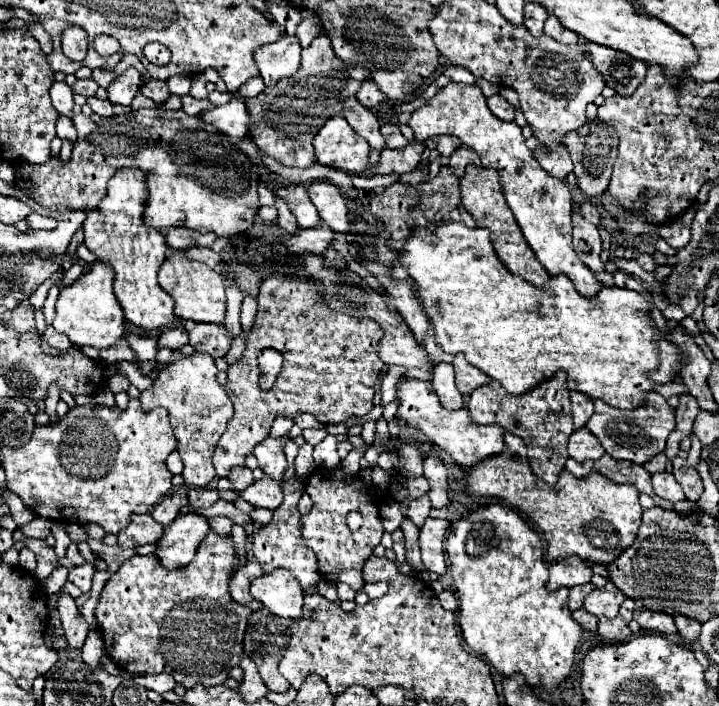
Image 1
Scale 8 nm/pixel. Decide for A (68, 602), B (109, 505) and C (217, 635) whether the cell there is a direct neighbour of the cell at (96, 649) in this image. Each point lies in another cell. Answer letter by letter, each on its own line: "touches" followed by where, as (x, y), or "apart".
A: touches (84, 641)
B: apart
C: touches (101, 640)

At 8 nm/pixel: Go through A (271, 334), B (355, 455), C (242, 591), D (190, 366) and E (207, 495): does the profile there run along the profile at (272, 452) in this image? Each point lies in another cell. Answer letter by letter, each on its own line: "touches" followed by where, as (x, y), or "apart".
A: touches (259, 442)
B: apart
C: apart
D: apart
E: apart

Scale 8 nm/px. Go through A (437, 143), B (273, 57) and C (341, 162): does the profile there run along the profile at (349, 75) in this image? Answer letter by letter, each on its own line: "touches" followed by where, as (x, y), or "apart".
A: apart
B: touches (289, 76)
C: touches (316, 134)

